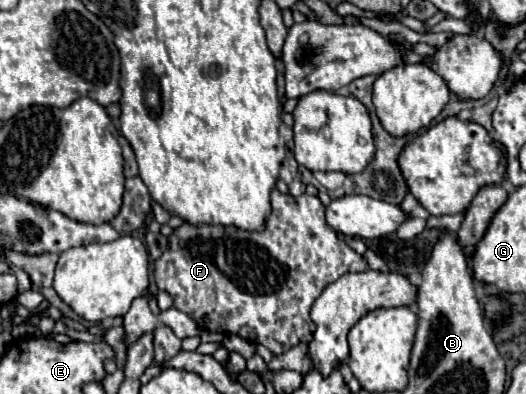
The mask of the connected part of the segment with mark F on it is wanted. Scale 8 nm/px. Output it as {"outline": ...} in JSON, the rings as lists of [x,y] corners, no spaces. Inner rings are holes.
{"outline":[[[274,188],[270,206],[272,210],[260,232],[236,226],[182,224],[168,236],[168,248],[164,254],[154,260],[154,280],[160,290],[166,290],[174,298],[174,308],[188,314],[202,330],[238,334],[248,342],[264,344],[274,354],[284,354],[312,332],[308,314],[322,290],[342,274],[366,270],[366,264],[360,254],[324,224],[324,204],[318,196],[302,194],[294,198]]]}

